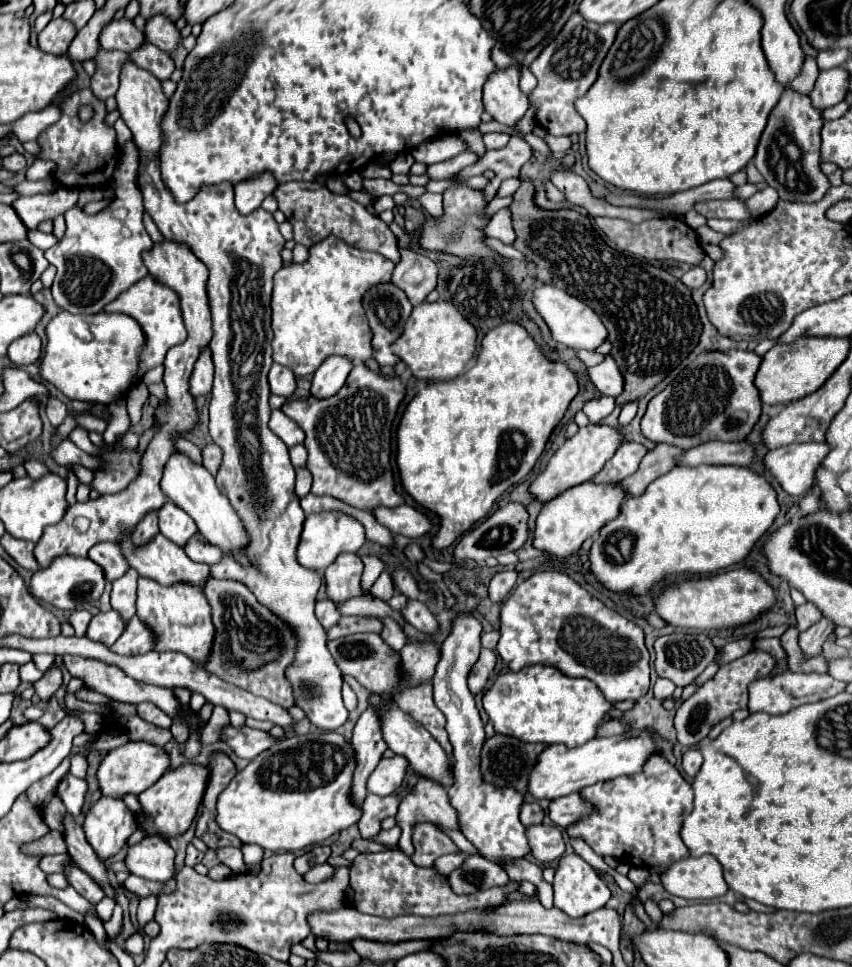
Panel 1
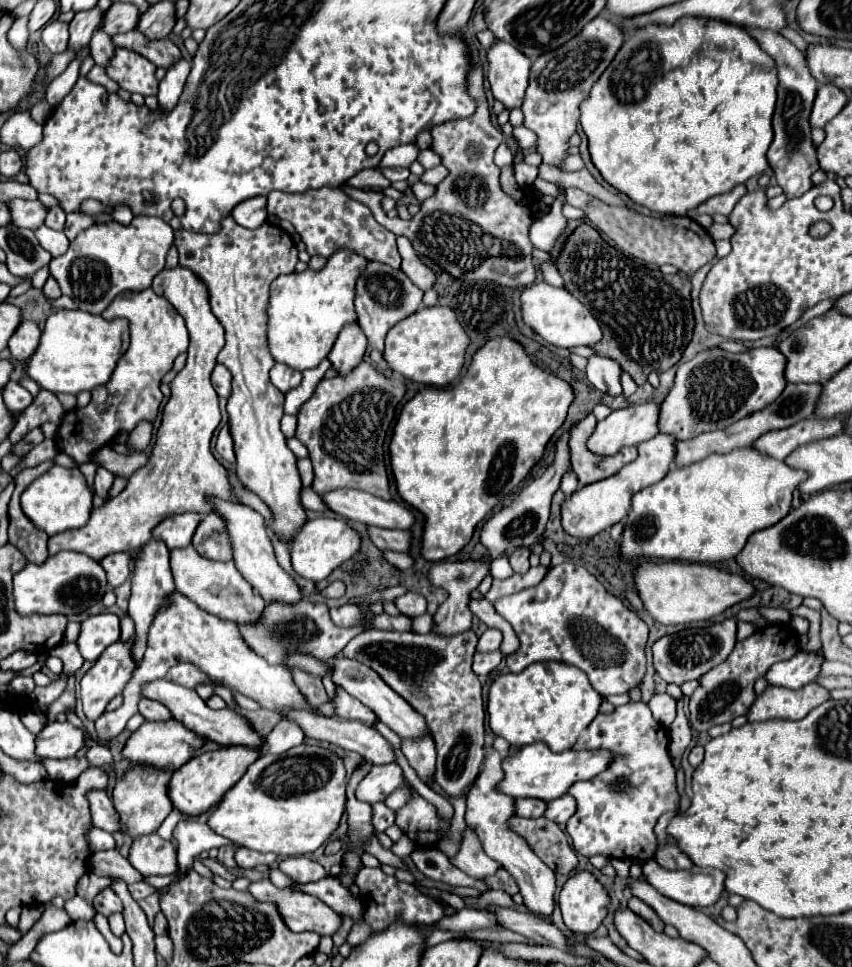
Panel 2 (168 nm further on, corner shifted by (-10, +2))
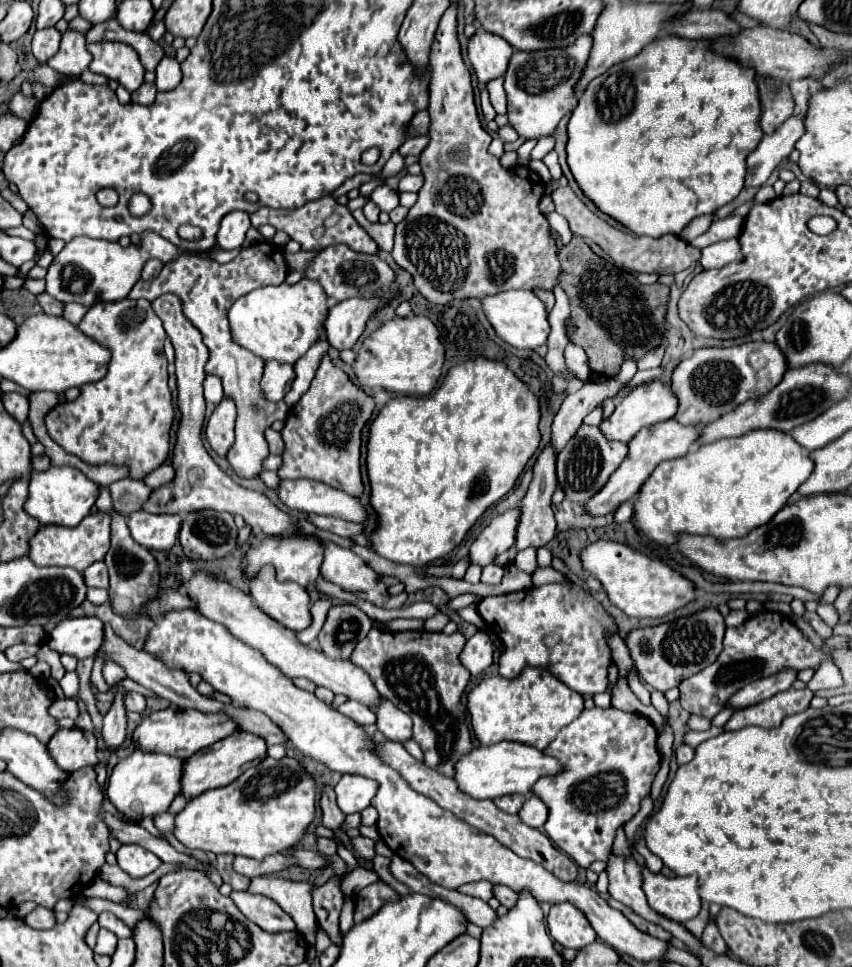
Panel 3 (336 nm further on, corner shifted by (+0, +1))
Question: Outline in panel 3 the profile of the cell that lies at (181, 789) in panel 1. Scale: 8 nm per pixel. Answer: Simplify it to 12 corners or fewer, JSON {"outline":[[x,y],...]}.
{"outline":[[234,733],[184,763],[182,795],[232,783],[266,757],[266,741]]}

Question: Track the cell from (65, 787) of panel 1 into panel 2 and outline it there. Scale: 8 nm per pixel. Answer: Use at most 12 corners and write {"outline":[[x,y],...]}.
{"outline":[[90,790],[90,816],[96,828],[118,832],[112,800],[104,790]]}

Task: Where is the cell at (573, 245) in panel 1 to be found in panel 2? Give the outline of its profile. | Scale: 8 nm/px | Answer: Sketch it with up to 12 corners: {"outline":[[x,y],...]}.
{"outline":[[588,222],[556,268],[602,322],[592,348],[638,386],[682,358],[692,284]]}

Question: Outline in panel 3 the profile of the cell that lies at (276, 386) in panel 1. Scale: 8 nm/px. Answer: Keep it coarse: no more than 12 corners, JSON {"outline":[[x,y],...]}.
{"outline":[[266,361],[260,379],[266,401],[282,401],[294,381],[294,367]]}

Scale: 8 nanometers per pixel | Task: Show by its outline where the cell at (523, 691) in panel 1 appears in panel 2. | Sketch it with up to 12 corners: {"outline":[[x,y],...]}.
{"outline":[[576,666],[498,676],[490,728],[570,750],[602,696]]}

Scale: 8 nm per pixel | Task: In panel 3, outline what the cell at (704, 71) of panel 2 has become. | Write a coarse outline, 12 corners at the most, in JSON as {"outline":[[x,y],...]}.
{"outline":[[666,35],[580,95],[566,163],[634,235],[738,197],[754,71]]}

